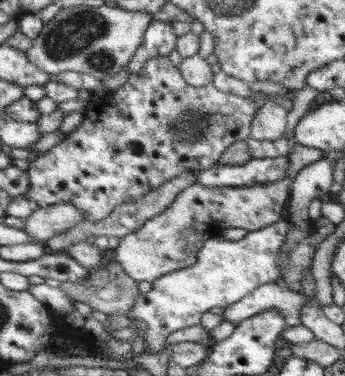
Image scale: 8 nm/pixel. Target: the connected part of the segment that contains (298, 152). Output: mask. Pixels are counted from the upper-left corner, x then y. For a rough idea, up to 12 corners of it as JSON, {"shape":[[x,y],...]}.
{"shape":[[292,142],[288,174],[186,187],[120,238],[137,283],[195,264],[209,236],[273,225],[293,178],[324,155]]}

